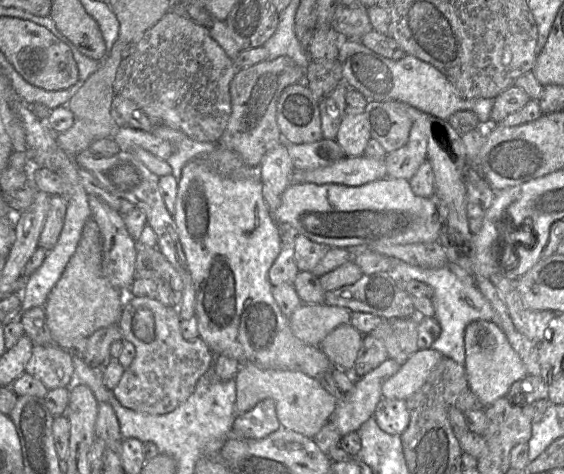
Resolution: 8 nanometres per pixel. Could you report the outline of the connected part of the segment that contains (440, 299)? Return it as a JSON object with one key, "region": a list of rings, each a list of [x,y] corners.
{"region":[[[394,260],[388,272],[398,282],[417,280],[433,289],[432,302],[435,311],[434,317],[441,327],[438,339],[431,349],[441,352],[444,356],[454,359],[465,366],[464,331],[466,326],[474,320],[494,321],[494,311],[490,302],[484,297],[475,284],[468,284],[457,277],[447,266],[429,269],[408,265],[402,261]]]}

